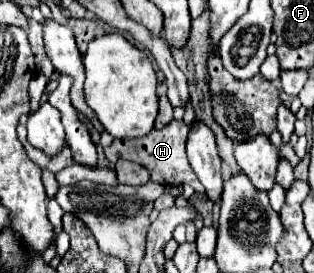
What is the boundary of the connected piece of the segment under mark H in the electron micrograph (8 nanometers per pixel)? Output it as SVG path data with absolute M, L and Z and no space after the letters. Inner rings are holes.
M172 121L168 123L162 131L152 129L148 135L144 135L142 139L114 139L114 143L110 147L104 149L106 157L110 163L116 163L118 159L126 159L126 161L136 161L138 165L146 167L152 181L164 185L164 187L174 187L174 185L190 185L194 189L194 193L204 195L204 187L200 185L200 181L196 179L188 159L186 159L186 151L184 151L184 143L186 143L186 135L188 135L188 125L184 121Z

